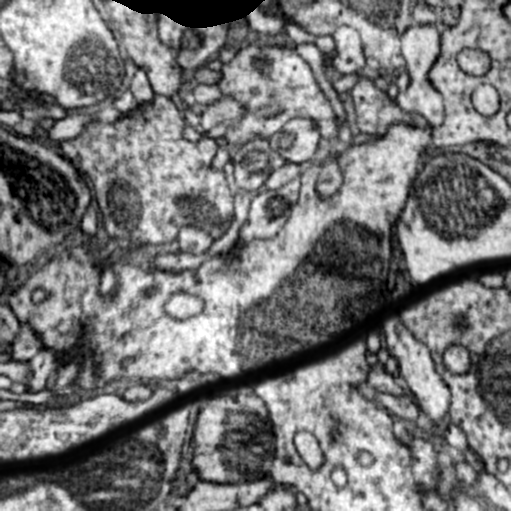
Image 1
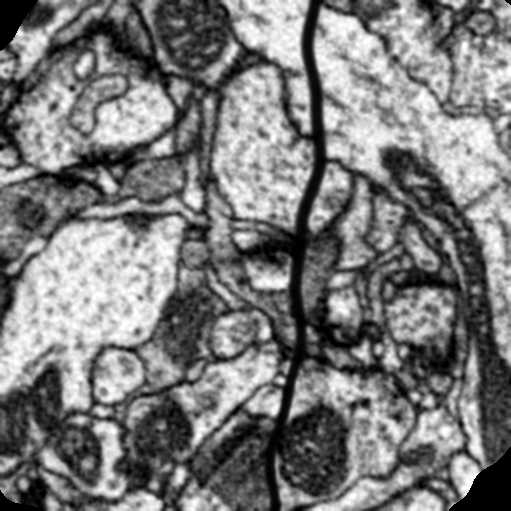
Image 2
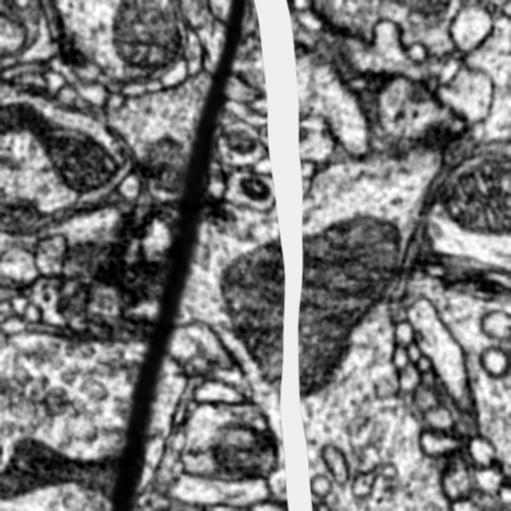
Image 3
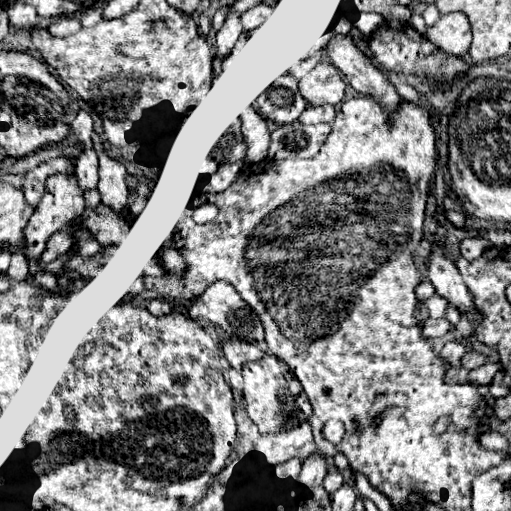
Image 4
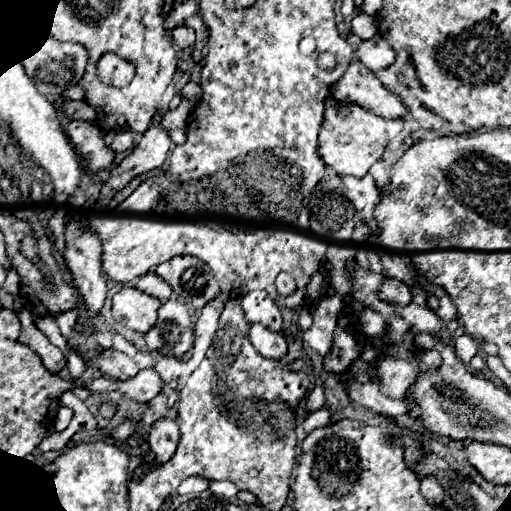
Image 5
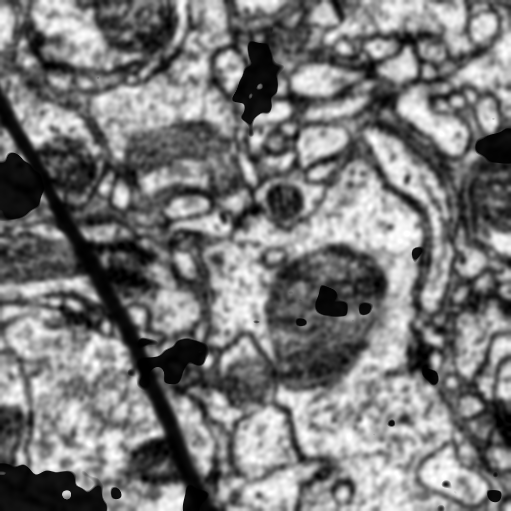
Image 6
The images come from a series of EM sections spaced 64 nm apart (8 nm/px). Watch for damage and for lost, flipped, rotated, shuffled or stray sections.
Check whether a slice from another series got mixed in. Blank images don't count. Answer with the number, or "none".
2

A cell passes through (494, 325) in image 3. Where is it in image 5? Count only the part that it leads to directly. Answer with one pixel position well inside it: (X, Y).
(113, 69)

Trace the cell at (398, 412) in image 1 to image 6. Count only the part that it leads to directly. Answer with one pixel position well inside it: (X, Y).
(471, 405)

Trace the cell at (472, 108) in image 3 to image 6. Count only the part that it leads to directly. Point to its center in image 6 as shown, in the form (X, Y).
(487, 113)

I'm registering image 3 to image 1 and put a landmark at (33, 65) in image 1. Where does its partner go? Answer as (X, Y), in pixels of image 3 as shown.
(87, 32)

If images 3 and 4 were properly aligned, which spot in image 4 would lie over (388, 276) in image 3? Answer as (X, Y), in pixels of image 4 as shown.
(408, 233)

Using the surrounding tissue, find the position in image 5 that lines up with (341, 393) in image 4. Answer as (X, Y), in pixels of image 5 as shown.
(293, 88)

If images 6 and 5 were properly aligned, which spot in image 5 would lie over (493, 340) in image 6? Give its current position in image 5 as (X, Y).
(130, 78)

